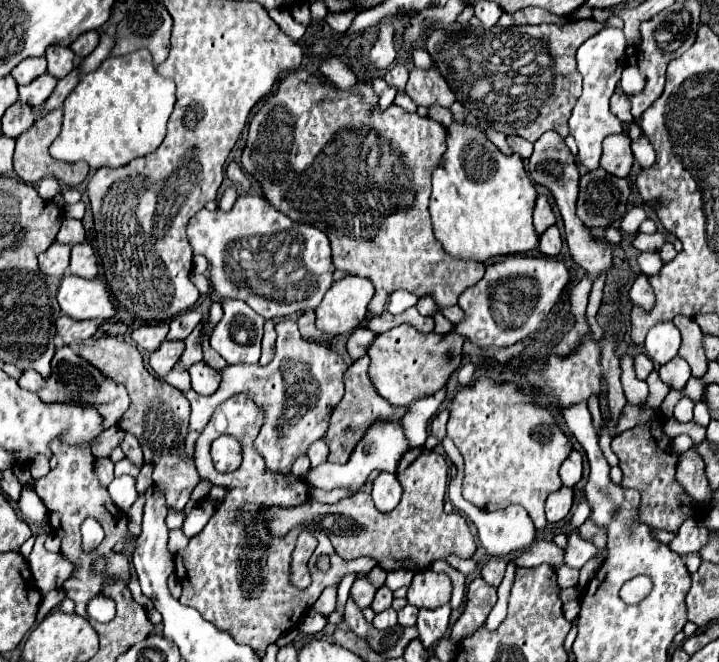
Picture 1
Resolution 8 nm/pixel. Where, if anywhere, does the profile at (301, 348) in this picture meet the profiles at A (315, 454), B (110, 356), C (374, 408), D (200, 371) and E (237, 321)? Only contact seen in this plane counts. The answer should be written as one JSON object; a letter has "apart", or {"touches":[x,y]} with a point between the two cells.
{"A":{"touches":[313,442]},"B":{"touches":[188,426]},"C":{"touches":[338,402]},"D":{"touches":[212,392]},"E":{"touches":[242,363]}}

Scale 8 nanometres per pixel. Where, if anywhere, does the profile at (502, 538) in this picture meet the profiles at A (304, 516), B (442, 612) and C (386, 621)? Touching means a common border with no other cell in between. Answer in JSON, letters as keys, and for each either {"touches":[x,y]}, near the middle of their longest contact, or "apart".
{"A":{"touches":[445,456]},"B":"apart","C":"apart"}

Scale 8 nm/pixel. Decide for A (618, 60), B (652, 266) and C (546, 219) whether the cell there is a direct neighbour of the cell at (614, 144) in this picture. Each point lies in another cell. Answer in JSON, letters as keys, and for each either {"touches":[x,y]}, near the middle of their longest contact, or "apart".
{"A":{"touches":[602,145]},"B":"apart","C":"apart"}

